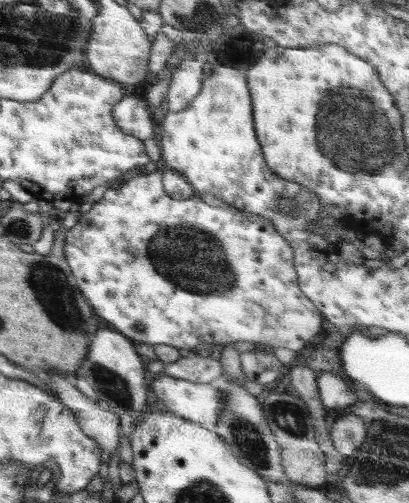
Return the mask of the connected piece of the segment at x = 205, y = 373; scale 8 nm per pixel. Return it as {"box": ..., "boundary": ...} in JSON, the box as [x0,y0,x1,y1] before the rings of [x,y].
{"box":[163,353,224,384],"boundary":[[[193,353],[190,357],[181,357],[173,363],[166,364],[163,374],[175,379],[206,384],[213,380],[221,382],[224,371],[219,359],[212,356],[201,357]]]}

